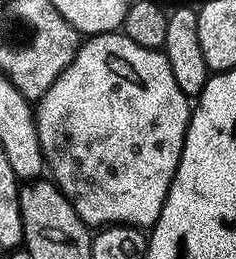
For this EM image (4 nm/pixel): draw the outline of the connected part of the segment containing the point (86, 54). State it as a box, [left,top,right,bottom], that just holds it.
[36,34,191,230]

